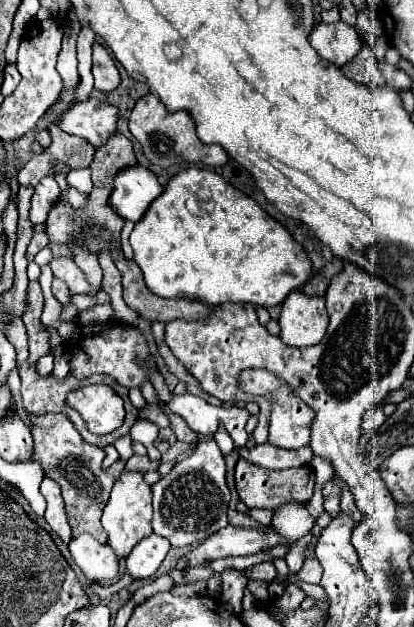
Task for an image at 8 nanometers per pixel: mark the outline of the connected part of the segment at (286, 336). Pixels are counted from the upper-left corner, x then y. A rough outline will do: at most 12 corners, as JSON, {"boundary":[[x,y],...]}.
{"boundary":[[293,291],[281,307],[281,341],[311,347],[329,317],[323,297]]}

